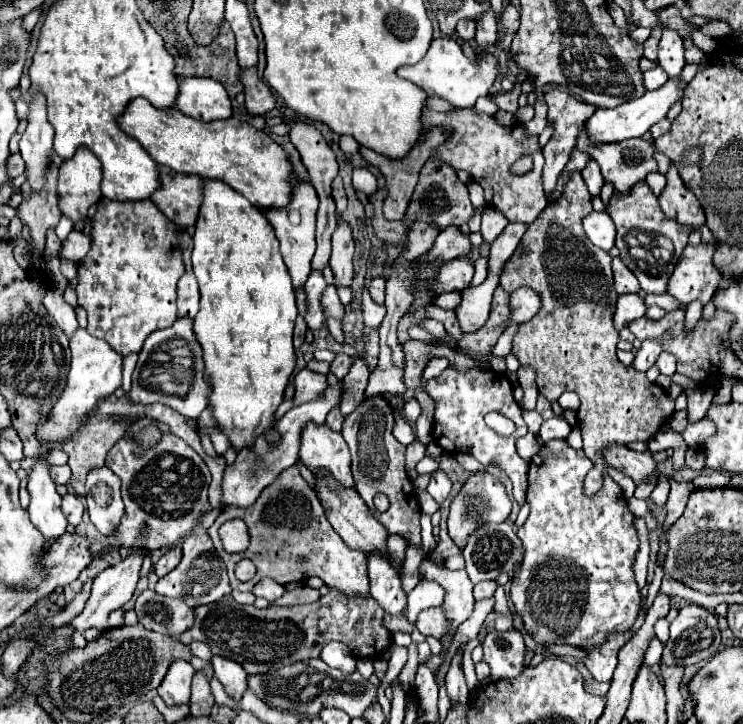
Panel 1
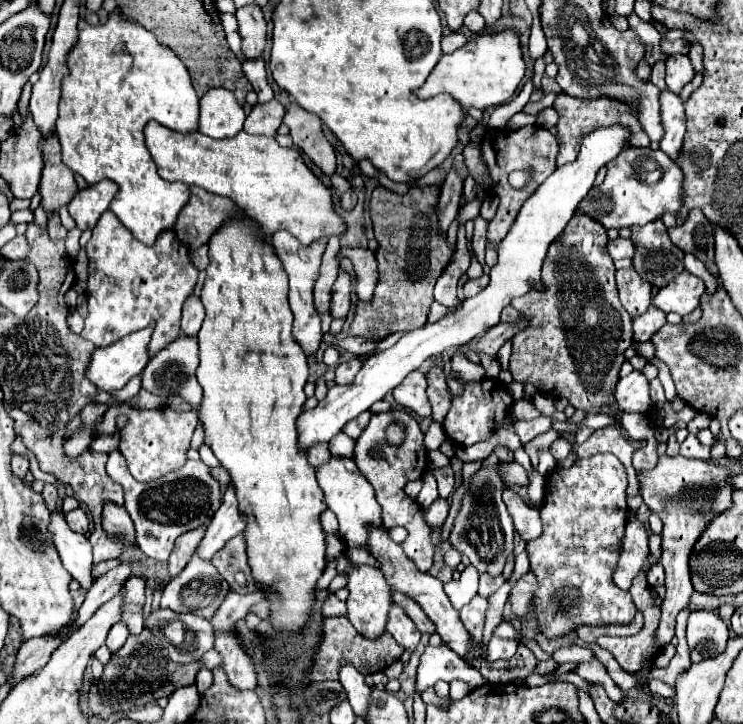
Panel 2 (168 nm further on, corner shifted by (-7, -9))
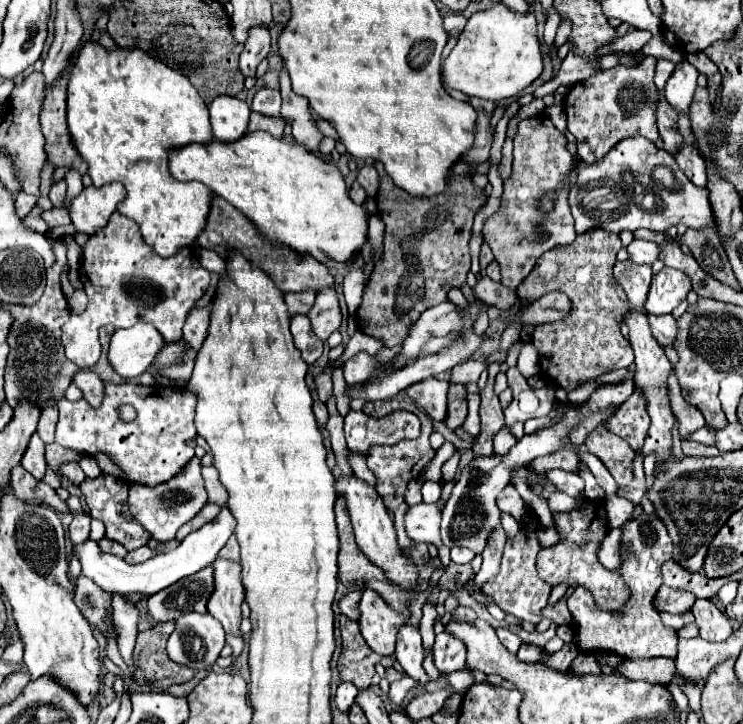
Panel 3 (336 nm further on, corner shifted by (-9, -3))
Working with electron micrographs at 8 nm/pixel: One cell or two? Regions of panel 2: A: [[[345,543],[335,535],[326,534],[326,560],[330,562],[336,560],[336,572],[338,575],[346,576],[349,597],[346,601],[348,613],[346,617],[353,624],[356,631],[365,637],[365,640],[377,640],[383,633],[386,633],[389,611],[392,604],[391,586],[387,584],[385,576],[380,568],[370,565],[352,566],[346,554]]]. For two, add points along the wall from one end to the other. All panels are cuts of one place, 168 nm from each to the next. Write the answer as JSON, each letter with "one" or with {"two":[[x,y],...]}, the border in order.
{"A":"one"}

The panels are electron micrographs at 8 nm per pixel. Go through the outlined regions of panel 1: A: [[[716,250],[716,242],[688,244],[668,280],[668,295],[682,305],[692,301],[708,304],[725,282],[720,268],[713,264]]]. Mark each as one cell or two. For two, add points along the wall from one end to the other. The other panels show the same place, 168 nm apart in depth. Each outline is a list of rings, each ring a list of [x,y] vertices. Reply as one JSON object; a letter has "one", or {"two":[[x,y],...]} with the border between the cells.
{"A":"one"}

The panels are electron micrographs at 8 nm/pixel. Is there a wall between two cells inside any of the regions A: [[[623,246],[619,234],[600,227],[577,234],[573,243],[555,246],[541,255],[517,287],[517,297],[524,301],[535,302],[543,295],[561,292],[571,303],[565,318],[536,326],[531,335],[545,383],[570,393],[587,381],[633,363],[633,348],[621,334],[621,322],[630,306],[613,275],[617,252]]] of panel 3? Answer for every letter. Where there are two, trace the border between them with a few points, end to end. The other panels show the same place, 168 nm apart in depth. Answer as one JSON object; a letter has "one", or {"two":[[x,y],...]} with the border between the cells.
{"A":"one"}

